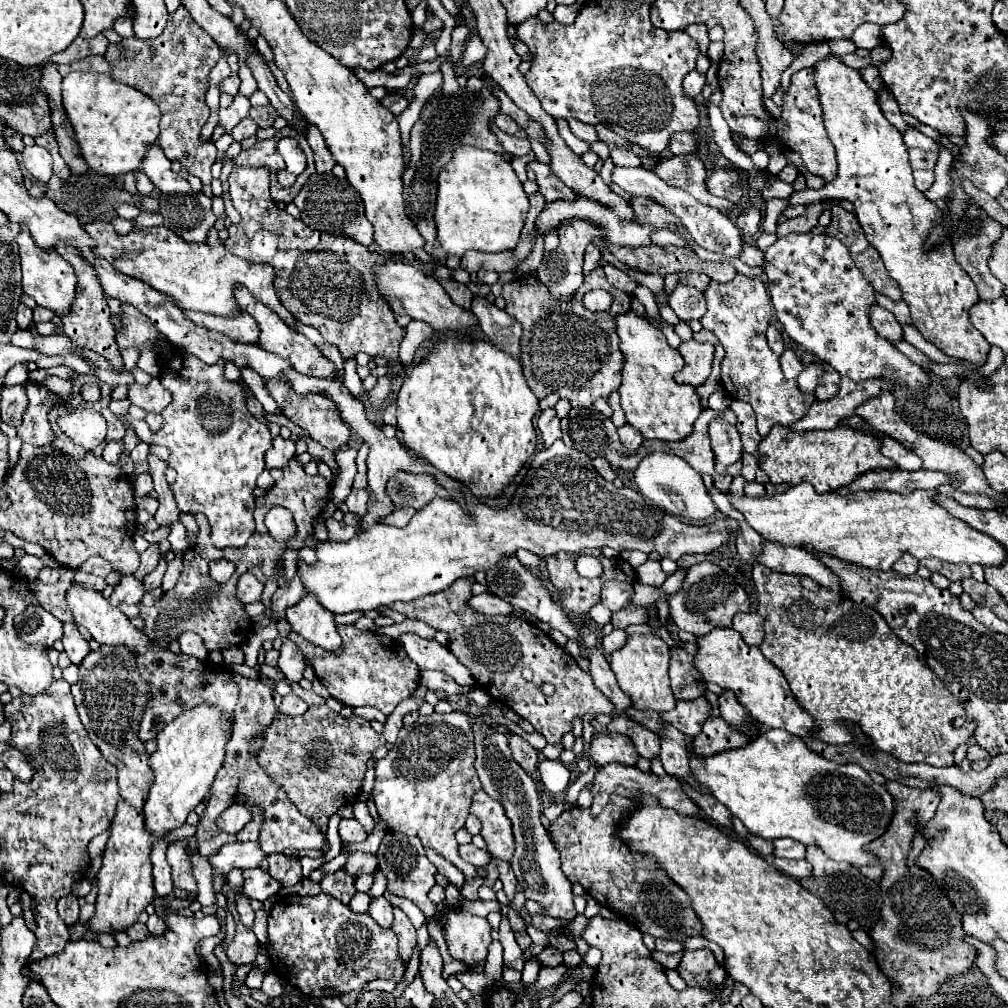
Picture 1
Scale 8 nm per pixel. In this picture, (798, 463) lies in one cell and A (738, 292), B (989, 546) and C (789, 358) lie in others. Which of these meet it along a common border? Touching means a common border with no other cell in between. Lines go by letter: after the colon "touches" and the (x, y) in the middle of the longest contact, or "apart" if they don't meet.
A: touches (773, 426)
B: touches (813, 487)
C: apart

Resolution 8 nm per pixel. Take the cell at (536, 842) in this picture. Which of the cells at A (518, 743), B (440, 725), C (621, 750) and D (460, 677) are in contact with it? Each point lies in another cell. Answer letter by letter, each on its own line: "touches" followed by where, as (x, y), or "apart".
A: touches (516, 760)
B: touches (474, 753)
C: apart
D: apart

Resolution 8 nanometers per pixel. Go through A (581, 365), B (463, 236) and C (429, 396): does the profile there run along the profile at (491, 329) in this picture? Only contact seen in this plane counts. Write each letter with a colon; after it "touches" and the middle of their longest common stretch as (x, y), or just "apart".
A: touches (521, 328)
B: apart
C: touches (501, 349)

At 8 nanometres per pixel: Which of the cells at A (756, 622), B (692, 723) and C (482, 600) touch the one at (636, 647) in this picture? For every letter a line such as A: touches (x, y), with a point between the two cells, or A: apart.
A: apart
B: touches (669, 710)
C: apart

